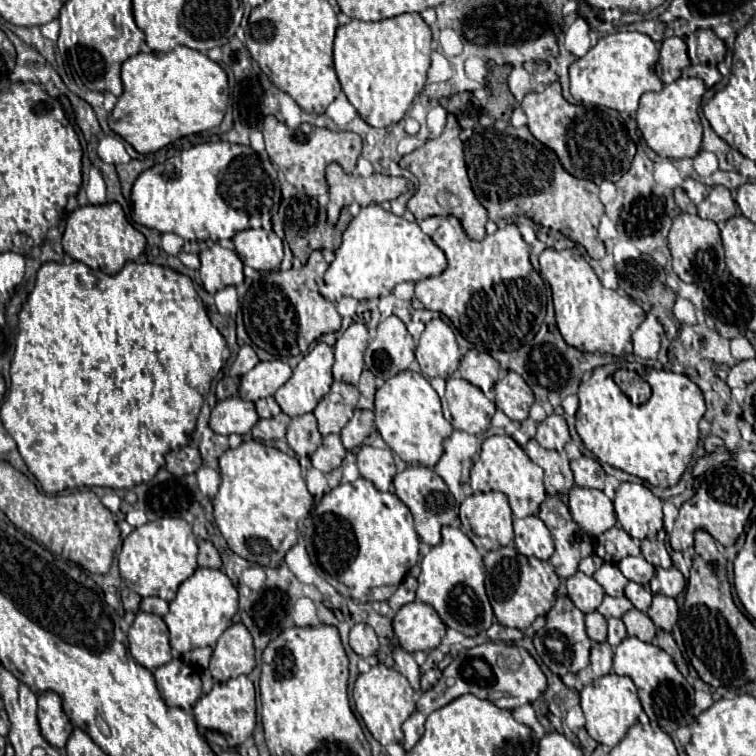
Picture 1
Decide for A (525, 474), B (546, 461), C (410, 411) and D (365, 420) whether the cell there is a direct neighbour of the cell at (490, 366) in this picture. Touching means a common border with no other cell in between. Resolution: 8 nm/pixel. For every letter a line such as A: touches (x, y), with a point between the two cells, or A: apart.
A: apart
B: apart
C: apart
D: apart

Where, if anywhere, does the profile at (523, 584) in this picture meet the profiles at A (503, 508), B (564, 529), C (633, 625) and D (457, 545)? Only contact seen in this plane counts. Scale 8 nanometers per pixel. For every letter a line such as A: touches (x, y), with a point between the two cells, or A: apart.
A: touches (497, 547)
B: touches (555, 571)
C: apart
D: touches (485, 588)

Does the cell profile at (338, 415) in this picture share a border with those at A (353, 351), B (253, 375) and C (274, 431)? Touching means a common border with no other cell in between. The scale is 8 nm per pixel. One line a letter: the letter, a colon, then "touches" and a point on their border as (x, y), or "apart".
A: touches (345, 382)
B: apart
C: apart

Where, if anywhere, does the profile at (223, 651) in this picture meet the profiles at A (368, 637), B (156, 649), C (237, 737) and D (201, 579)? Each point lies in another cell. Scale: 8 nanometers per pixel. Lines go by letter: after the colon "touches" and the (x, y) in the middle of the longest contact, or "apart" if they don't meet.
A: apart
B: apart
C: touches (230, 678)
D: touches (223, 631)

